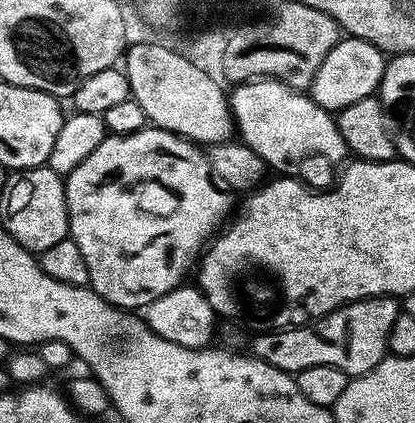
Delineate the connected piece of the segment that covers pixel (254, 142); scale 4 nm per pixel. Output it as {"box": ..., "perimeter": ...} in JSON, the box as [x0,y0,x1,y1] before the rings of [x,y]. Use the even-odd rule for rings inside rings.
{"box":[228,78,344,190],"perimeter":[[[259,78],[243,82],[233,91],[234,93],[232,91],[229,93],[228,105],[237,135],[242,135],[240,137],[242,144],[251,148],[269,167],[271,164],[272,167],[279,168],[282,171],[279,173],[297,178],[309,185],[311,189],[326,190],[335,183],[336,173],[343,163],[344,145],[337,119],[331,113],[324,111],[315,100],[310,99],[309,95],[281,84],[278,80]]]}

